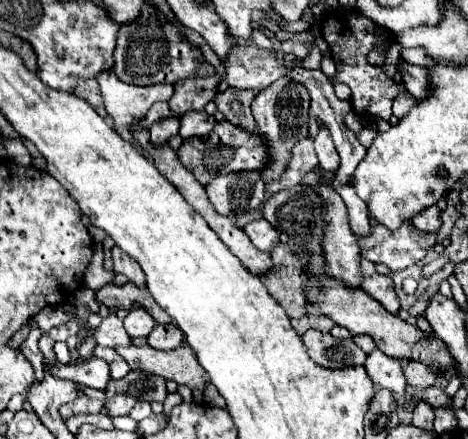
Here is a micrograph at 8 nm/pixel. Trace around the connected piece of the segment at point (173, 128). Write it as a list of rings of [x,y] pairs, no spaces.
[[[162,118],[162,120],[154,122],[152,130],[150,130],[150,142],[152,142],[152,146],[166,144],[168,138],[172,138],[174,134],[178,134],[178,126],[180,126],[180,122],[176,118]]]

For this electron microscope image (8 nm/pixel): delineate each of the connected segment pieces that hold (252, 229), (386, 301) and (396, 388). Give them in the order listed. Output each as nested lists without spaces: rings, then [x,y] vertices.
[[[264,218],[246,224],[244,232],[248,234],[248,238],[252,240],[252,244],[258,250],[272,252],[276,248],[276,244],[278,244],[278,232],[272,226],[268,226],[268,222],[264,222]]]
[[[374,274],[370,278],[364,278],[362,282],[362,290],[366,294],[370,294],[374,300],[378,300],[390,314],[398,316],[398,308],[400,308],[400,302],[398,302],[398,296],[394,292],[394,284],[388,276],[382,276],[382,274]]]
[[[378,348],[374,352],[368,354],[368,360],[364,364],[368,376],[372,378],[372,382],[376,386],[388,388],[392,390],[396,396],[402,396],[406,390],[406,380],[402,374],[402,366],[400,360],[390,358],[386,354],[382,354]]]

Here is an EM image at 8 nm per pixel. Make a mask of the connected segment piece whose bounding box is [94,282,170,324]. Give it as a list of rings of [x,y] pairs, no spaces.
[[[128,282],[126,286],[116,286],[116,284],[102,286],[94,292],[94,298],[96,298],[98,304],[104,304],[108,308],[120,306],[124,310],[130,310],[130,304],[138,302],[152,314],[152,318],[158,324],[168,324],[170,322],[168,314],[164,314],[164,310],[160,310],[160,306],[156,306],[156,302],[152,302],[152,294],[148,294],[148,290],[136,288],[132,282]]]

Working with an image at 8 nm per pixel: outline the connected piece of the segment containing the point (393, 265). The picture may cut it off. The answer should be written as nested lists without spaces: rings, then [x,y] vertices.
[[[372,222],[372,234],[368,234],[368,238],[358,238],[358,244],[364,258],[372,260],[374,264],[382,262],[392,272],[398,272],[420,262],[434,246],[434,240],[434,234],[420,232],[412,222],[394,232]]]

